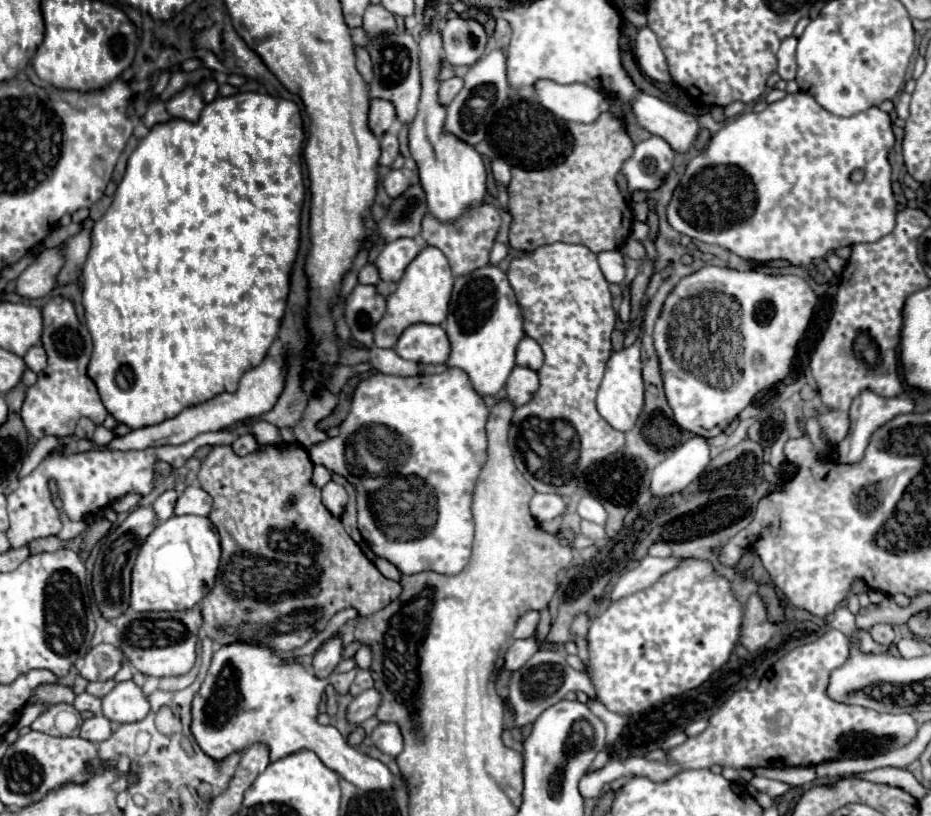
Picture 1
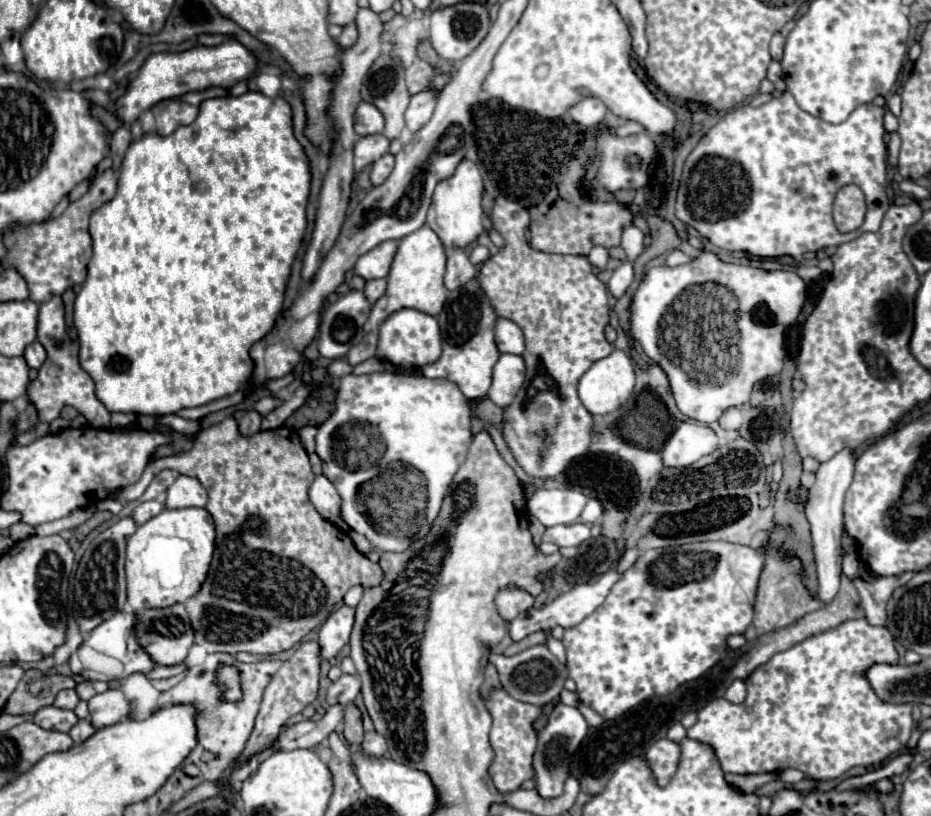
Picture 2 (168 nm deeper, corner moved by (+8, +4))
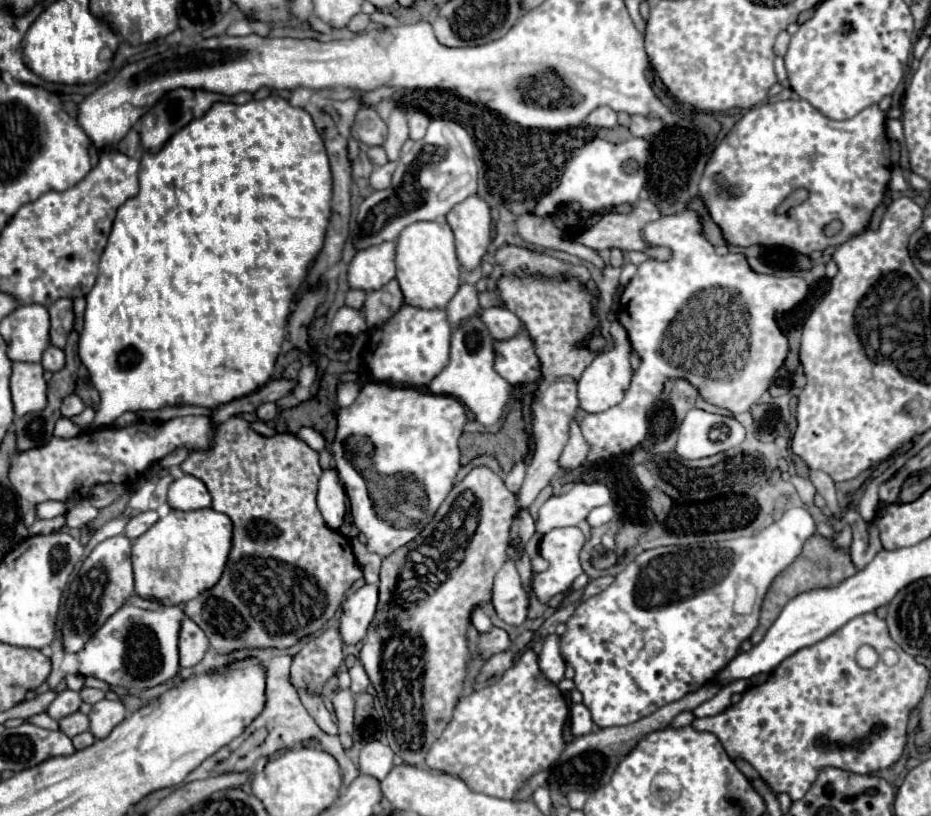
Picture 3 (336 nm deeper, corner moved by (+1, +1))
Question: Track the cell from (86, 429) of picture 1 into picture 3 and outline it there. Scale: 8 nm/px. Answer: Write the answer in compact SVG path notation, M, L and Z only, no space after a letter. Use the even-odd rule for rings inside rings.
M70 393L64 401L62 401L62 415L64 417L74 417L74 415L80 415L84 411L84 401L76 395L76 393Z

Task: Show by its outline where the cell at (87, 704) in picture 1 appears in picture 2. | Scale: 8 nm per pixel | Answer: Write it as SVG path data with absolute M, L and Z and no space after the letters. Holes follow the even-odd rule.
M61 690L59 694L57 694L57 698L55 698L55 706L59 706L59 708L67 708L67 710L73 710L75 706L77 706L77 702L79 702L79 696L77 696L77 692L75 690Z

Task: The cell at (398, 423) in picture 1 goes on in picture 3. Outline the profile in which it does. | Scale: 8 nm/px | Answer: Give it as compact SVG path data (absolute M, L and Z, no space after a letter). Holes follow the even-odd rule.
M368 383L356 401L340 409L338 431L332 443L336 471L350 499L352 519L360 533L366 535L366 551L388 557L408 541L412 541L424 521L430 521L452 489L460 471L458 439L466 425L466 413L458 399L432 395L426 389L394 387L386 383Z

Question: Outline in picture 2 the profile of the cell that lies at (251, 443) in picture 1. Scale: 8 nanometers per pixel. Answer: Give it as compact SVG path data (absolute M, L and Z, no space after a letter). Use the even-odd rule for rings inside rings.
M247 412L239 420L239 434L241 436L253 436L259 432L259 426L261 426L261 416L257 412Z

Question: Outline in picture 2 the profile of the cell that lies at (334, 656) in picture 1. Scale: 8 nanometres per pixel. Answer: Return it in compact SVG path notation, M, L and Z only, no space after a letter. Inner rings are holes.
M349 606L337 608L329 618L323 622L319 630L319 644L321 644L321 658L331 660L339 654L339 650L349 642L351 626L353 626L355 610Z

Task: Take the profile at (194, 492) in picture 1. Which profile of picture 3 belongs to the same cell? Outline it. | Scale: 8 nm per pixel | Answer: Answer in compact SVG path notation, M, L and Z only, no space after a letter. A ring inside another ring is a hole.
M194 475L176 479L168 489L168 505L180 511L194 511L210 507L210 493L206 485Z

